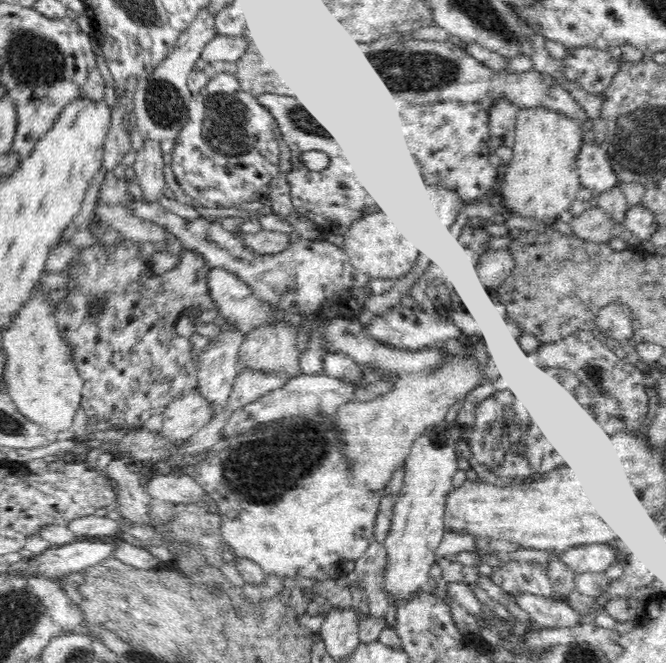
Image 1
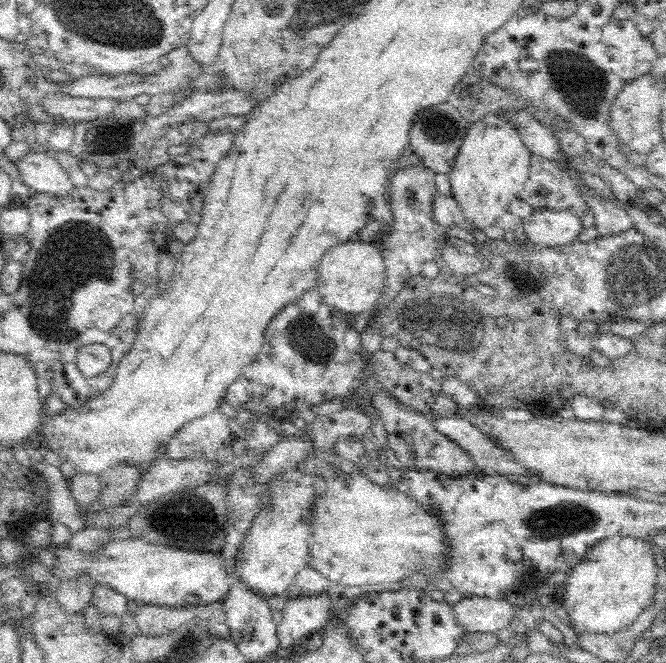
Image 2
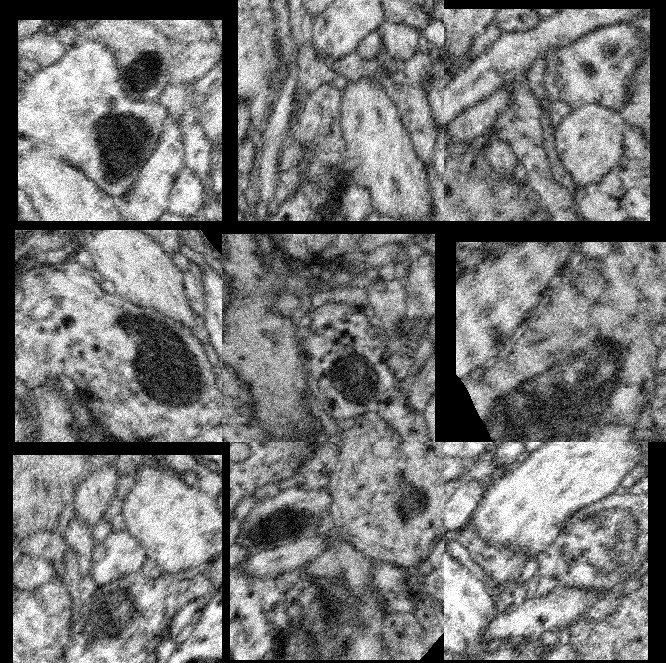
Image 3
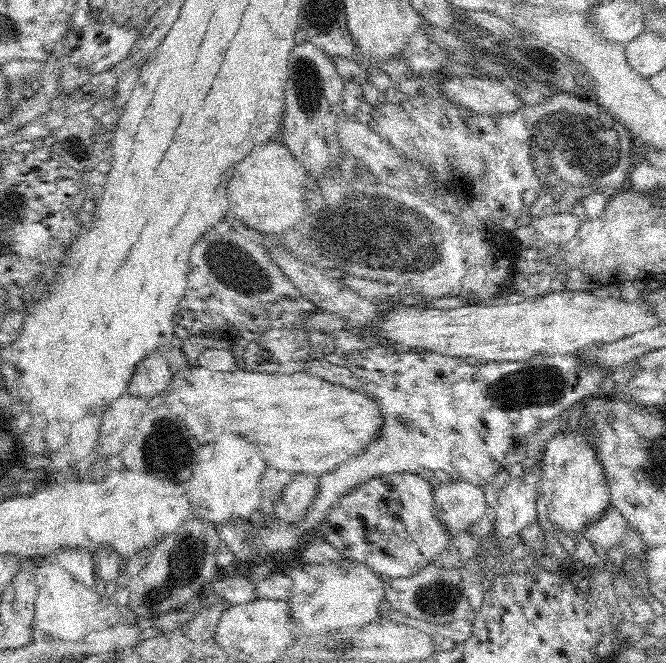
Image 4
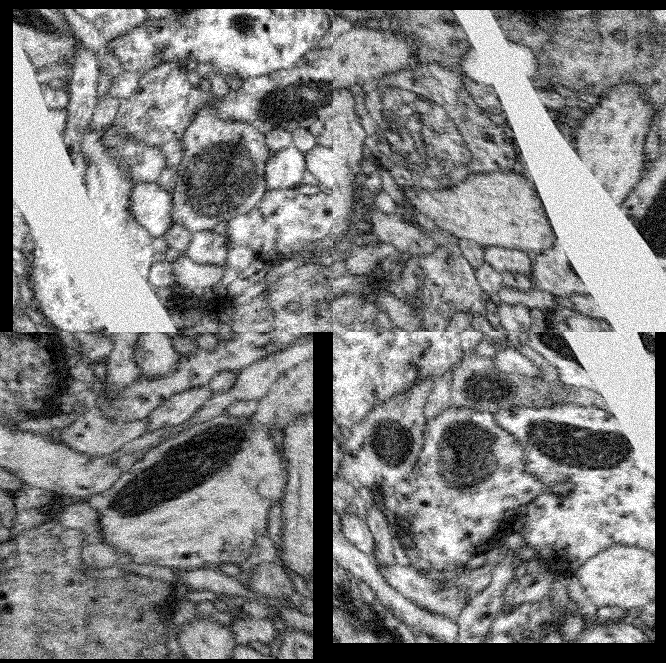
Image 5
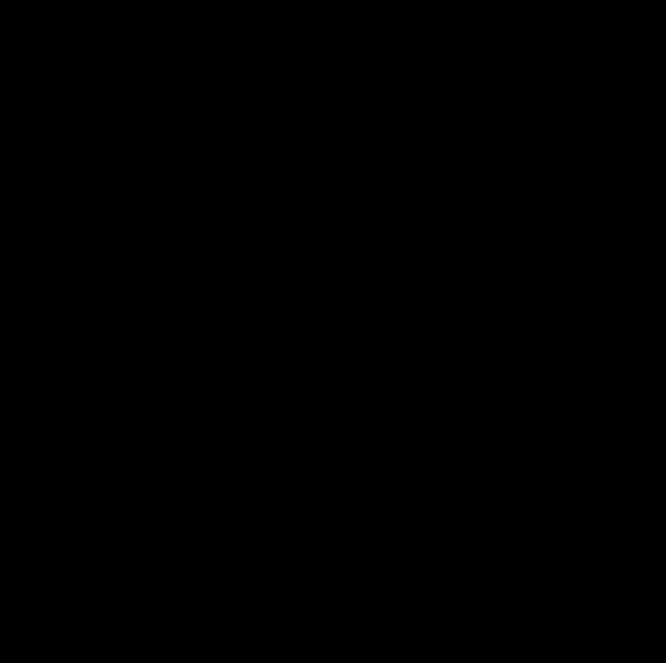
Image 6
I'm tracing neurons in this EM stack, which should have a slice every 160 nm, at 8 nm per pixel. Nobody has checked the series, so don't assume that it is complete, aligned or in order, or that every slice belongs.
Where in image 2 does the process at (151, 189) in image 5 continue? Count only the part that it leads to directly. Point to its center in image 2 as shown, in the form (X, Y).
(548, 228)

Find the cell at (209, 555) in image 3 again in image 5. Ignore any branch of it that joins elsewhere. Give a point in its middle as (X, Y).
(71, 291)

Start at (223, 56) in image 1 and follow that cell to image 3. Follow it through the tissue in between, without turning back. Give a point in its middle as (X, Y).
(427, 384)

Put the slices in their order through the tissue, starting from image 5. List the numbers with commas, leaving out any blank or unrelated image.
5, 1, 3, 2, 4

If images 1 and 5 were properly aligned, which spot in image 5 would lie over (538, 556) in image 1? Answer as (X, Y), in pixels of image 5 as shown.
(455, 249)

